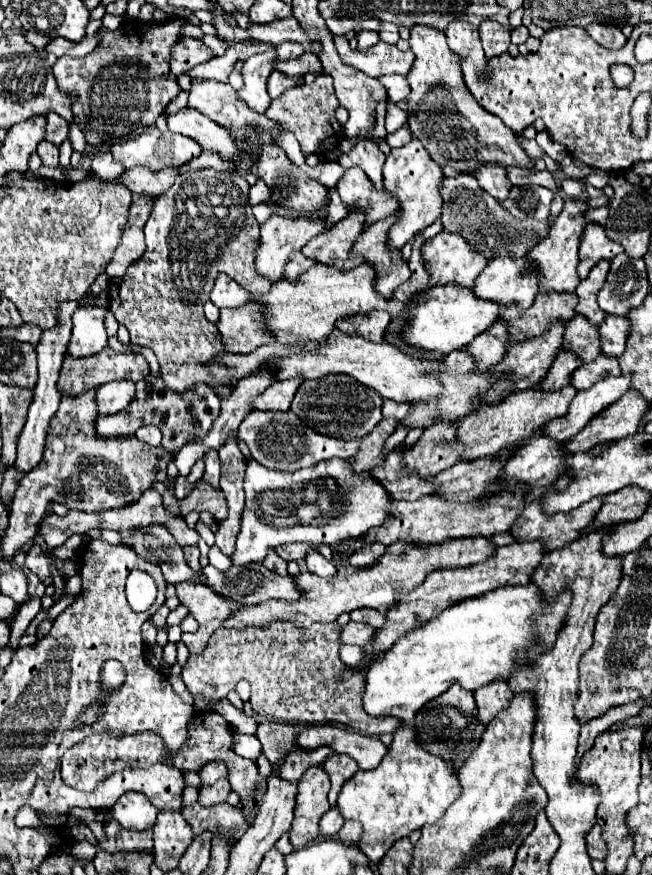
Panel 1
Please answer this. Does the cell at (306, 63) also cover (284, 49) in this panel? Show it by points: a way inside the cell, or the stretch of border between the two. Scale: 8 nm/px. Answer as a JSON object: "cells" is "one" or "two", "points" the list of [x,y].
{"cells":"two","points":[[276,59],[284,61],[294,60],[295,58],[298,58],[304,51]]}

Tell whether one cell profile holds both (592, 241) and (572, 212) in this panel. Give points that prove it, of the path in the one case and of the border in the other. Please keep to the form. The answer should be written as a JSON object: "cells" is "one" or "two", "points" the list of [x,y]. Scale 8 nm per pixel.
{"cells":"two","points":[[580,279],[580,276],[577,272],[577,266],[579,265],[579,248],[581,245],[581,238],[584,236],[585,226],[588,223]]}

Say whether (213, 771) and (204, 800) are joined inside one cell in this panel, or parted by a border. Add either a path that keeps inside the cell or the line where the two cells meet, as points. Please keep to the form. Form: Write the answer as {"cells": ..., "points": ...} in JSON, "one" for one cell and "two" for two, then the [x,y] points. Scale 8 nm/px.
{"cells":"two","points":[[201,787],[212,786],[213,784],[216,784],[219,780],[227,778]]}

